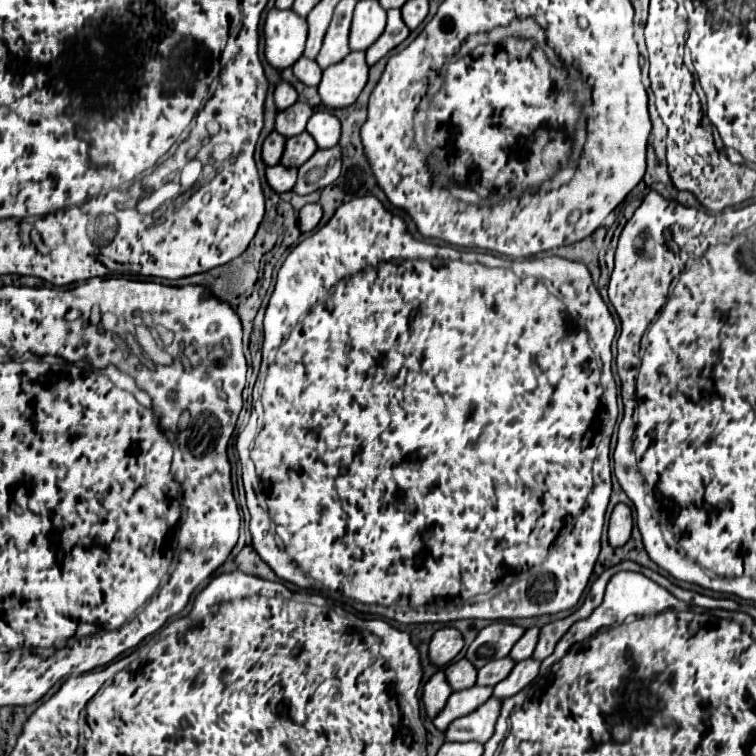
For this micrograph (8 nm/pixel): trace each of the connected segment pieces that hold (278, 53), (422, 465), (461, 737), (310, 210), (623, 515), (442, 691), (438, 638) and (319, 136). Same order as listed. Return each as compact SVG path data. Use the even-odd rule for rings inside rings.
M270 10L264 22L264 56L276 68L292 66L304 52L306 20L292 10Z
M364 196L364 198L356 198L350 200L346 204L342 204L334 216L328 220L326 226L322 226L320 230L316 230L314 234L310 234L308 238L304 238L300 244L296 244L292 248L292 252L288 254L288 258L284 260L282 268L278 270L278 278L276 278L276 286L274 292L270 296L270 302L266 306L266 314L264 314L264 336L278 336L282 338L282 344L278 346L276 358L270 362L268 368L268 376L264 382L264 392L258 392L258 400L252 408L252 418L248 422L248 426L244 428L244 432L238 434L238 456L240 456L240 464L242 464L242 480L244 480L244 490L246 490L246 502L248 502L248 510L250 510L250 532L252 532L252 546L254 550L260 554L260 558L274 570L274 574L286 582L292 582L300 588L316 588L316 590L326 590L330 598L344 602L346 606L352 606L358 612L366 612L366 614L378 614L384 616L386 620L394 620L398 624L424 624L424 622L450 622L450 620L460 619L486 619L486 620L510 620L510 618L532 618L542 616L542 614L556 614L562 610L570 610L578 604L590 574L594 570L594 564L598 560L598 552L600 552L600 536L602 536L602 528L604 528L604 514L608 508L608 500L612 493L612 471L609 466L608 446L610 446L610 438L614 432L616 425L616 416L618 416L617 390L616 383L612 374L611 364L613 359L611 352L612 340L616 336L616 324L608 306L604 304L602 296L598 294L596 286L592 284L590 272L584 264L572 262L572 260L564 260L558 256L533 256L527 259L507 260L504 257L496 256L490 252L481 251L466 251L454 250L450 246L434 246L434 244L426 244L420 240L414 240L408 232L406 232L406 224L400 216L394 216L392 212L388 212L382 202L374 196ZM516 574L514 582L518 584L498 584L502 580L506 580L506 576ZM438 596L454 596L448 598L456 600L456 606L444 608L444 604L440 602L438 608L434 608L434 600Z
M488 698L476 712L454 720L444 732L448 742L486 742L494 734L494 724L500 712L500 700Z
M306 204L302 210L300 210L300 216L298 216L298 226L302 232L310 232L316 228L316 224L320 222L322 218L322 208L320 204Z
M616 504L616 508L612 510L612 516L610 516L610 522L608 522L610 546L614 546L614 548L624 546L630 540L632 526L634 526L632 510L626 504Z
M438 670L436 674L432 674L432 678L424 684L424 690L422 690L422 702L428 718L434 718L444 708L450 694L452 694L452 688L448 686L444 672Z
M440 628L438 632L434 632L430 648L428 648L428 656L430 662L436 666L446 666L448 662L454 660L454 656L462 650L464 640L462 634L456 628Z
M314 112L308 120L306 132L314 136L318 148L332 148L340 138L340 120L330 112Z

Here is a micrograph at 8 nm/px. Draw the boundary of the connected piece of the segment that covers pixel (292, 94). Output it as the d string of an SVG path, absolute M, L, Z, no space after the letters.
M280 82L274 90L274 104L278 110L286 110L288 106L292 106L296 102L296 98L298 98L298 94L288 82Z

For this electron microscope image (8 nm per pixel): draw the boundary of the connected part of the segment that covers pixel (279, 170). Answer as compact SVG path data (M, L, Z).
M278 164L272 168L266 168L266 180L276 194L282 194L292 190L296 182L296 172L298 172L296 168L284 168L282 164Z

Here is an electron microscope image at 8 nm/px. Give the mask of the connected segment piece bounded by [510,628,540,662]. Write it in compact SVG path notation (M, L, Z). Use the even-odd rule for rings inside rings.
M528 628L524 632L524 636L514 644L514 648L510 650L510 658L514 662L520 662L520 660L526 660L532 656L534 646L538 642L538 632L540 632L540 628Z

